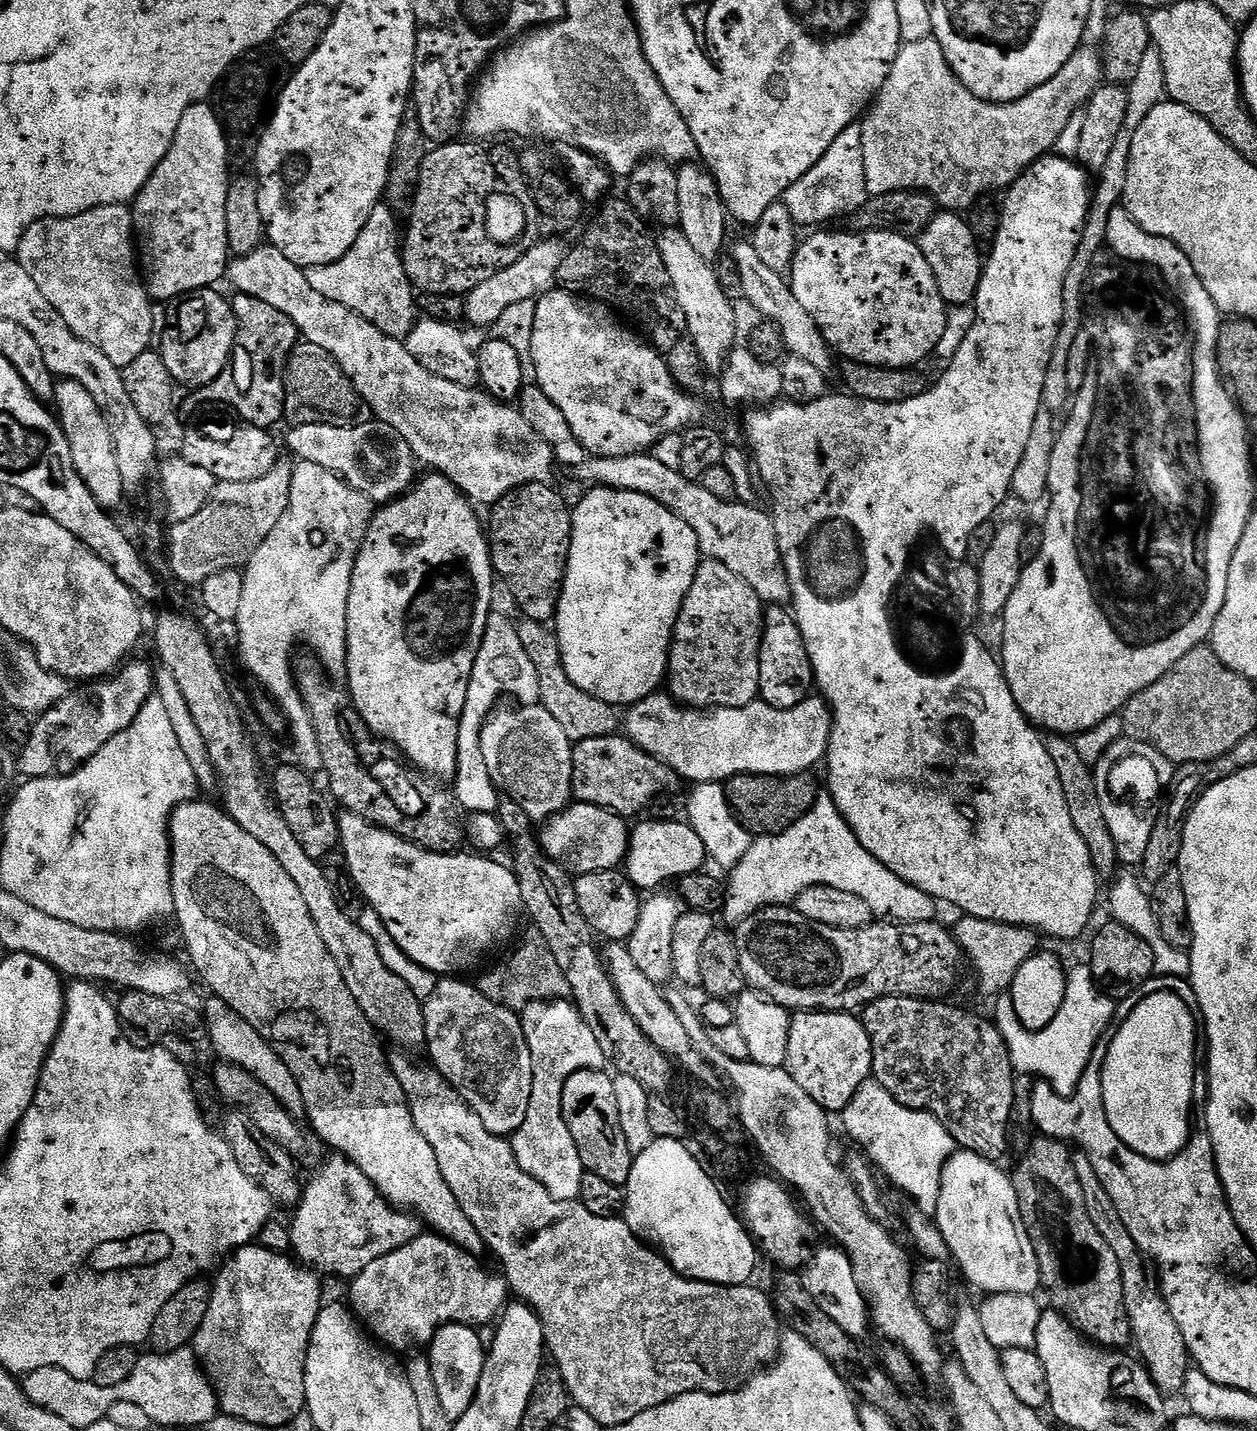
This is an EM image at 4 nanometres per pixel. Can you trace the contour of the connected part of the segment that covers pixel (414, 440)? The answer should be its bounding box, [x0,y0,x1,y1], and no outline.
[226,246,554,506]

